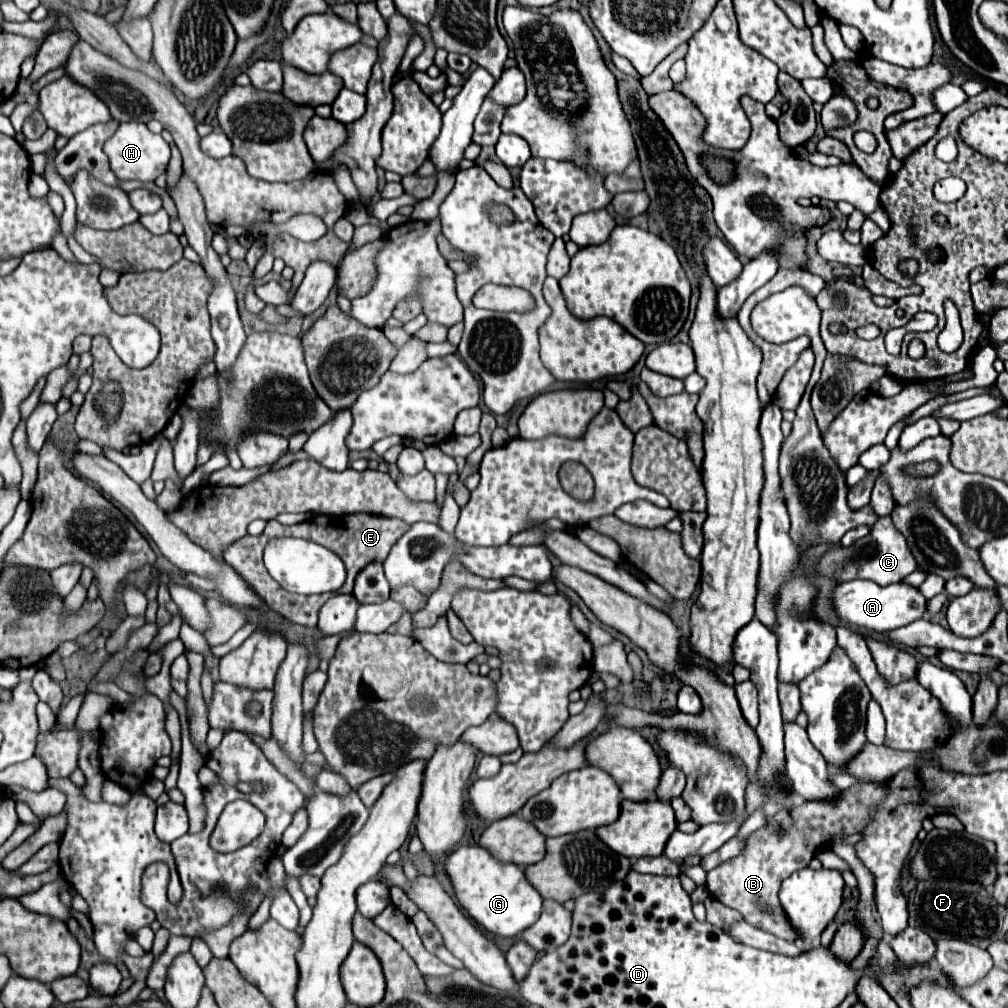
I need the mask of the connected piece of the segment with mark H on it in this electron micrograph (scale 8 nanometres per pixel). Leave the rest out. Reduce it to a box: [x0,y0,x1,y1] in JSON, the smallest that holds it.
[104,123,170,183]

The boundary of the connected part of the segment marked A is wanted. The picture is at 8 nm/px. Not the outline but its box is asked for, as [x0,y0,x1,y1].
[832,579,926,633]

